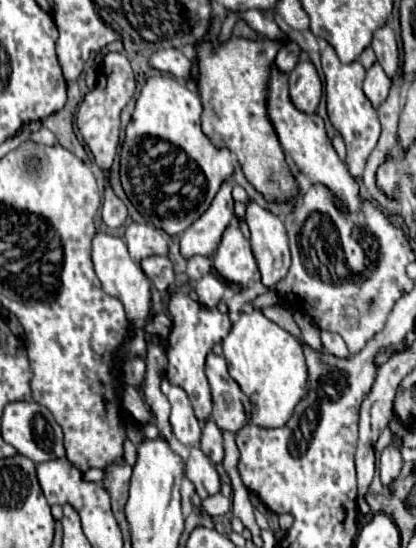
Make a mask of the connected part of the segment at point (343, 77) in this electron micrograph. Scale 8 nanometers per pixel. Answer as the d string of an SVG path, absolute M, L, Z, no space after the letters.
M325 46L325 50L321 52L321 66L323 66L323 74L325 74L325 90L327 90L327 114L331 124L341 132L345 146L347 146L347 168L351 172L351 176L361 178L363 176L363 166L365 160L369 158L371 150L377 146L379 140L379 116L377 116L377 108L371 104L371 100L367 100L365 92L363 92L363 78L365 78L365 68L355 60L351 64L343 64L337 58L337 52L333 50L333 46Z

